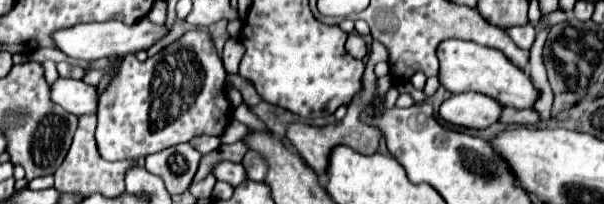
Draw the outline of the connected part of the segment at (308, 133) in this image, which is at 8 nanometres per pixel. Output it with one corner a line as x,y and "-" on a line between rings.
373,42
373,46
371,46
371,56
369,56
369,62
367,62
367,70
365,70
365,76
363,76
363,92
361,92
361,96
357,96
355,98
355,102
351,104
351,108
347,110
347,116
341,120
341,122
333,122
333,124
327,124
327,126
309,126
309,124
301,124
301,122
291,122
291,124
287,124
287,138
289,138
289,142
293,144
293,148
301,154
301,158
321,176
321,174
325,174
325,170
327,170
327,160
329,160
329,152
331,152
331,148
333,146
339,146
339,144
345,144
345,146
349,146
349,148
353,148
353,150
357,150
357,152
363,152
363,154
375,154
377,152
377,144
379,144
379,138
381,138
381,134
379,134
379,130
377,128
373,128
373,126
365,126
361,120
359,120
359,116
361,116
361,112
363,112
363,108
365,108
365,104
367,104
367,100
373,96
373,92
371,90
375,90
375,74
373,74
373,66
377,64
377,62
381,62
381,60
387,60
389,58
389,52
387,52
387,48
381,44
381,42

